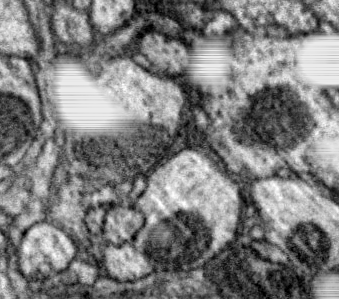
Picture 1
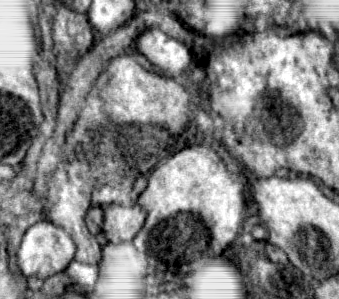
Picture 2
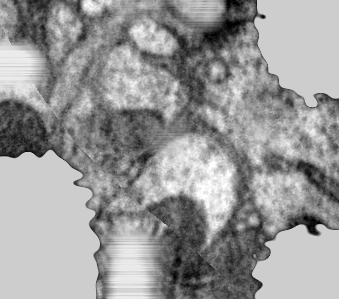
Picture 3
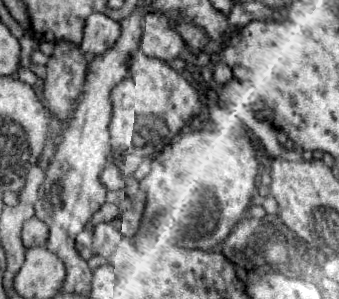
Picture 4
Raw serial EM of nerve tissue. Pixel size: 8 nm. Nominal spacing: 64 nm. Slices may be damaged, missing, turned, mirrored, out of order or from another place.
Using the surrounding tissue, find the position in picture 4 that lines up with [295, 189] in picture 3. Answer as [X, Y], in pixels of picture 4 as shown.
[310, 176]

